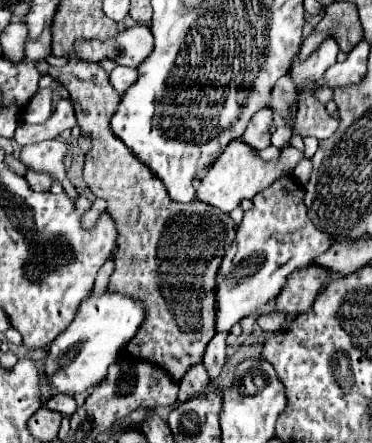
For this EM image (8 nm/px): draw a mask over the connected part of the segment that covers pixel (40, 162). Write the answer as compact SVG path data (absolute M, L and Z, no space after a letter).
M55 138L55 140L23 146L19 160L31 170L45 172L45 174L53 176L55 180L59 180L69 198L76 200L79 194L66 177L65 164L63 164L65 154L67 154L67 144L59 138Z

